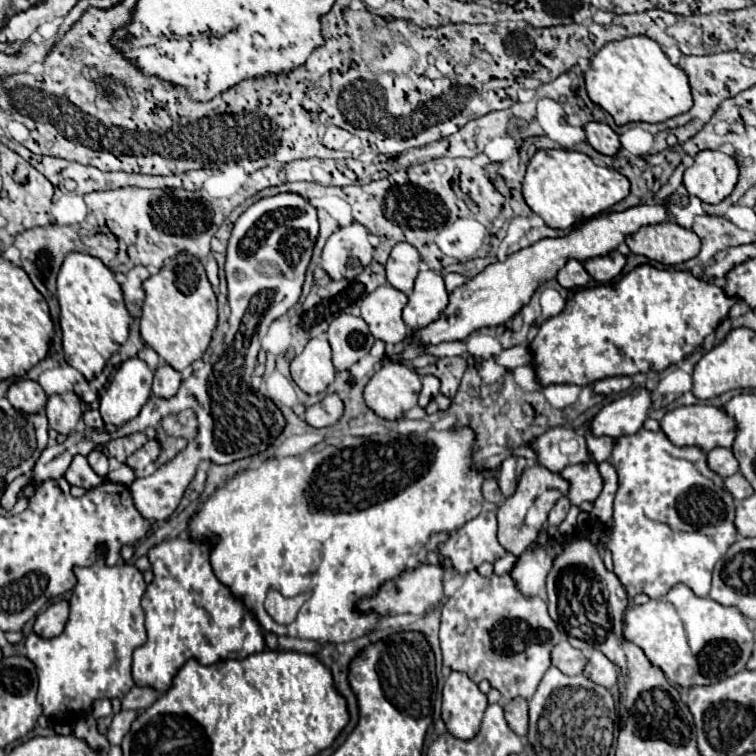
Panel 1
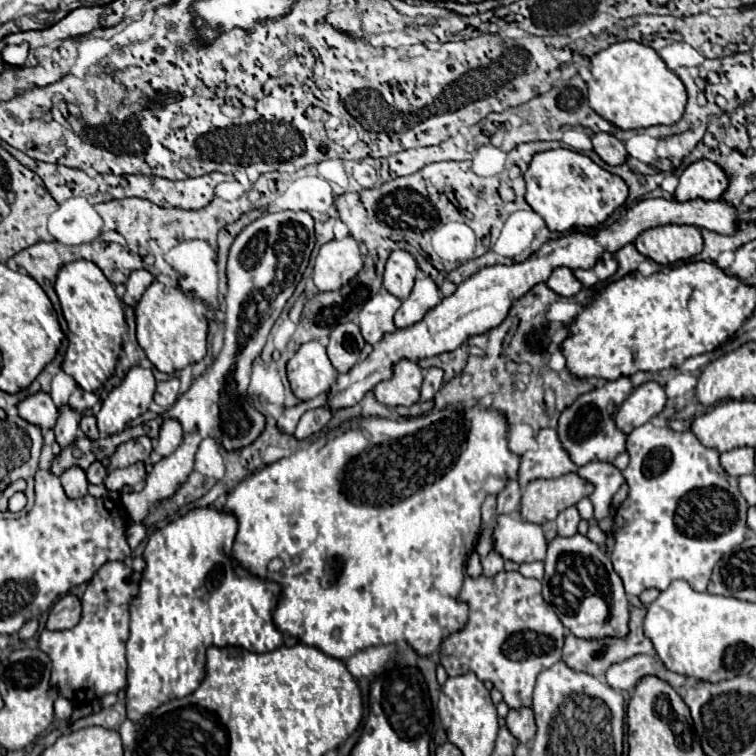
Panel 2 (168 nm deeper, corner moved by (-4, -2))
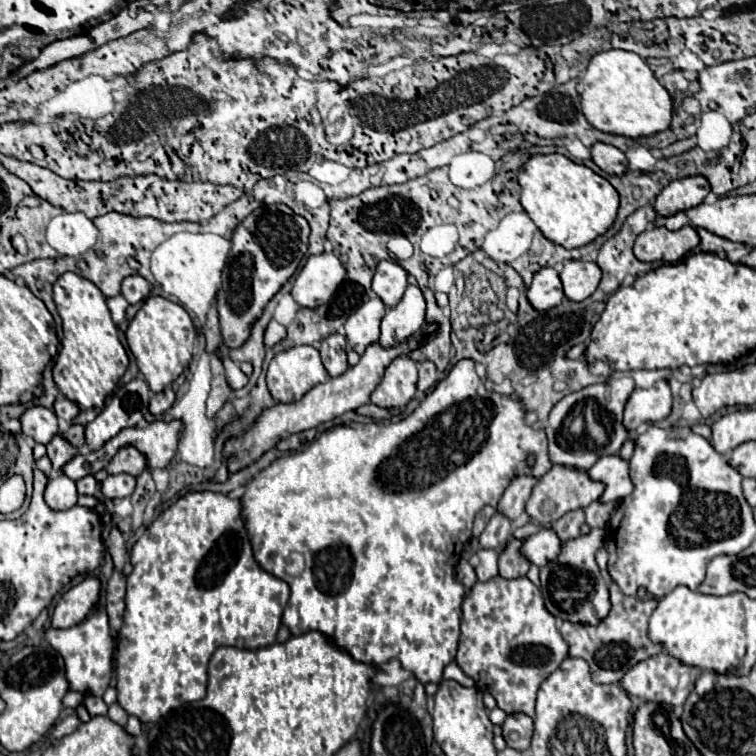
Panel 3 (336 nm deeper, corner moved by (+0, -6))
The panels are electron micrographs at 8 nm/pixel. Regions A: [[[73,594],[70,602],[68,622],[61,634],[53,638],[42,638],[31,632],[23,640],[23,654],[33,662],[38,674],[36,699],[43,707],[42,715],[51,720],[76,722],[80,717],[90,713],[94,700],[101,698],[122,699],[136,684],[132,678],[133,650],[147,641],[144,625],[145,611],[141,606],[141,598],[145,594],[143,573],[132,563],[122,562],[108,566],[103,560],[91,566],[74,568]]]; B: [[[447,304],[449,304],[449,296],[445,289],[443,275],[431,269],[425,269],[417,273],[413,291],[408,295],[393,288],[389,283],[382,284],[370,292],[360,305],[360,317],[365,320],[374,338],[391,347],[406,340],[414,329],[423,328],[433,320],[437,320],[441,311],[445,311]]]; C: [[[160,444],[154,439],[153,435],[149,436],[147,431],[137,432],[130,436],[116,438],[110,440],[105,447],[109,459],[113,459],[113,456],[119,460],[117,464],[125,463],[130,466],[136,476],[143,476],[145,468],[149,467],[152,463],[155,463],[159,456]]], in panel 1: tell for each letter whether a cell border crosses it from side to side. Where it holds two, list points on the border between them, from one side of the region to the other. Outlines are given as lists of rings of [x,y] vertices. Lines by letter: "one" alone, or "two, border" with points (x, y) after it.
A: one
B: two, border (408, 295), (401, 310), (401, 318), (409, 332)
C: two, border (149, 436), (145, 443), (129, 455), (124, 462)

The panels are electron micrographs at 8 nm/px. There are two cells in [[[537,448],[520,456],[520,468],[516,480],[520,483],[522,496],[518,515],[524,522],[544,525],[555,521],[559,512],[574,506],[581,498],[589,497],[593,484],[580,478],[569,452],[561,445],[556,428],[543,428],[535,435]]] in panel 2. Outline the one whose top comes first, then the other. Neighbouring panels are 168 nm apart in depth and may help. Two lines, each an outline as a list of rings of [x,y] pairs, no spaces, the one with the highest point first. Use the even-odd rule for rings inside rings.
[[[556,428],[539,429],[535,440],[537,448],[520,456],[516,480],[520,483],[521,489],[538,478],[556,479],[564,474],[576,473],[578,466],[561,445]]]
[[[577,473],[564,474],[561,478],[538,478],[527,483],[522,489],[522,496],[518,515],[524,522],[544,525],[546,522],[555,521],[559,512],[574,506],[581,498],[589,497],[593,492],[593,484],[580,478]]]

